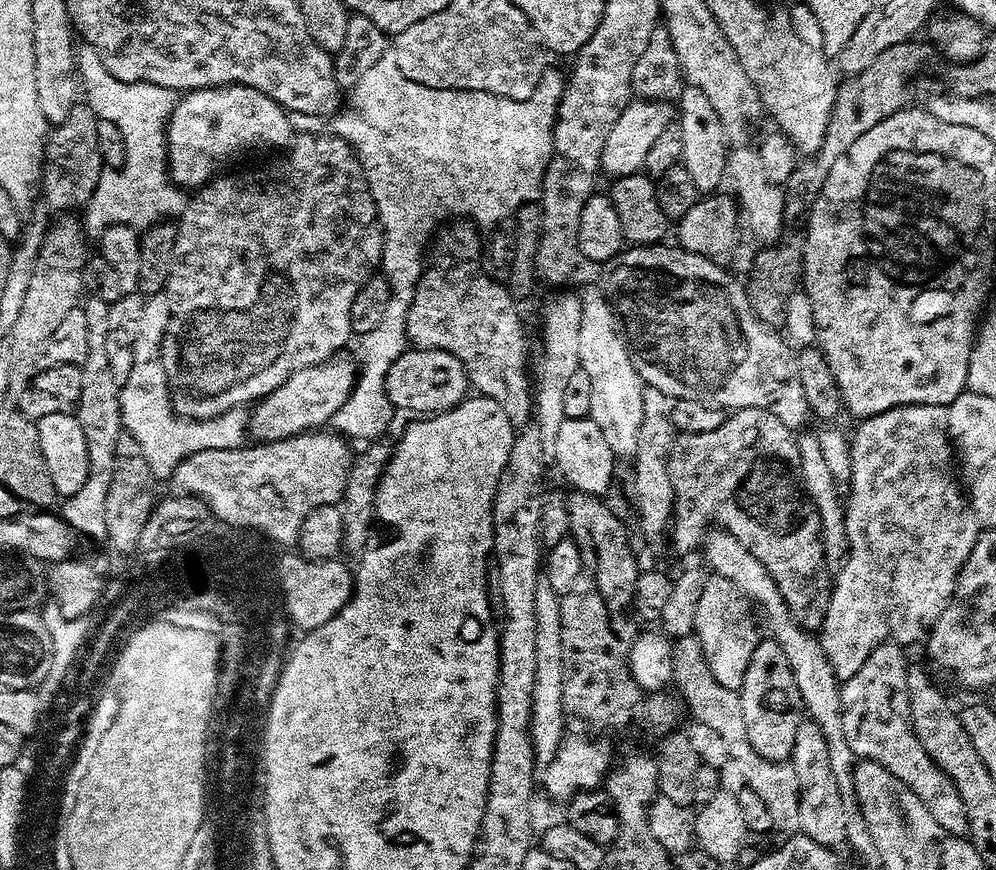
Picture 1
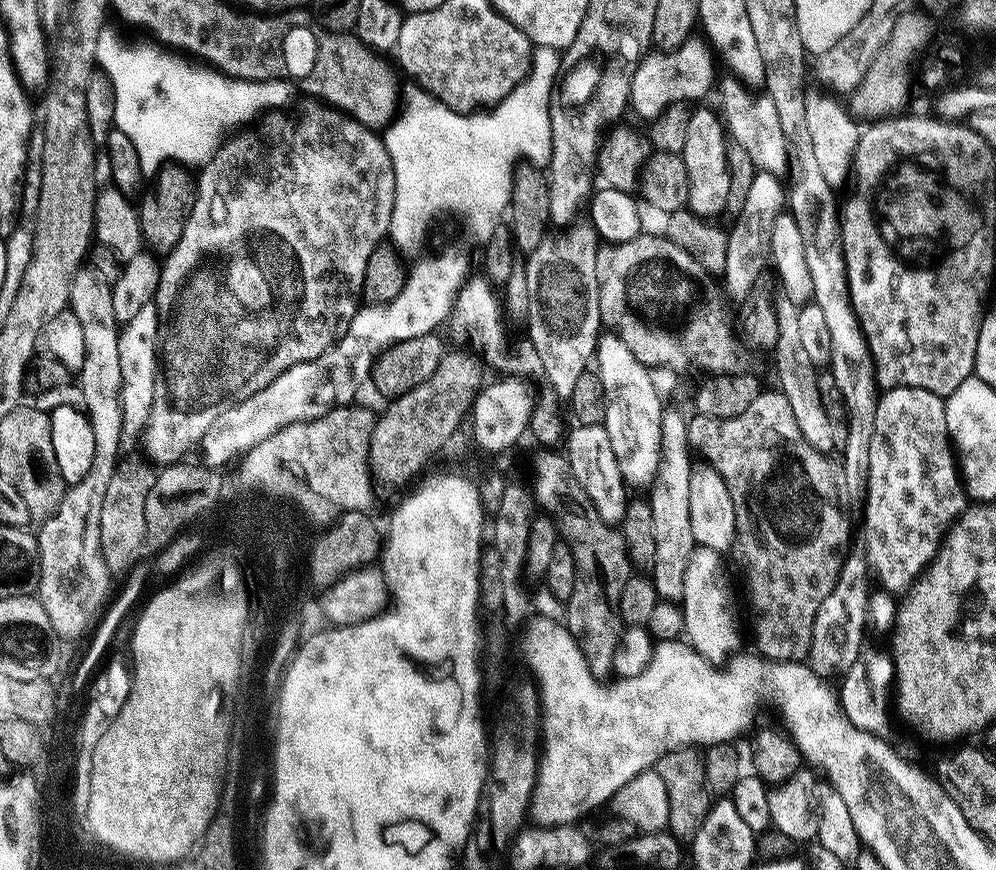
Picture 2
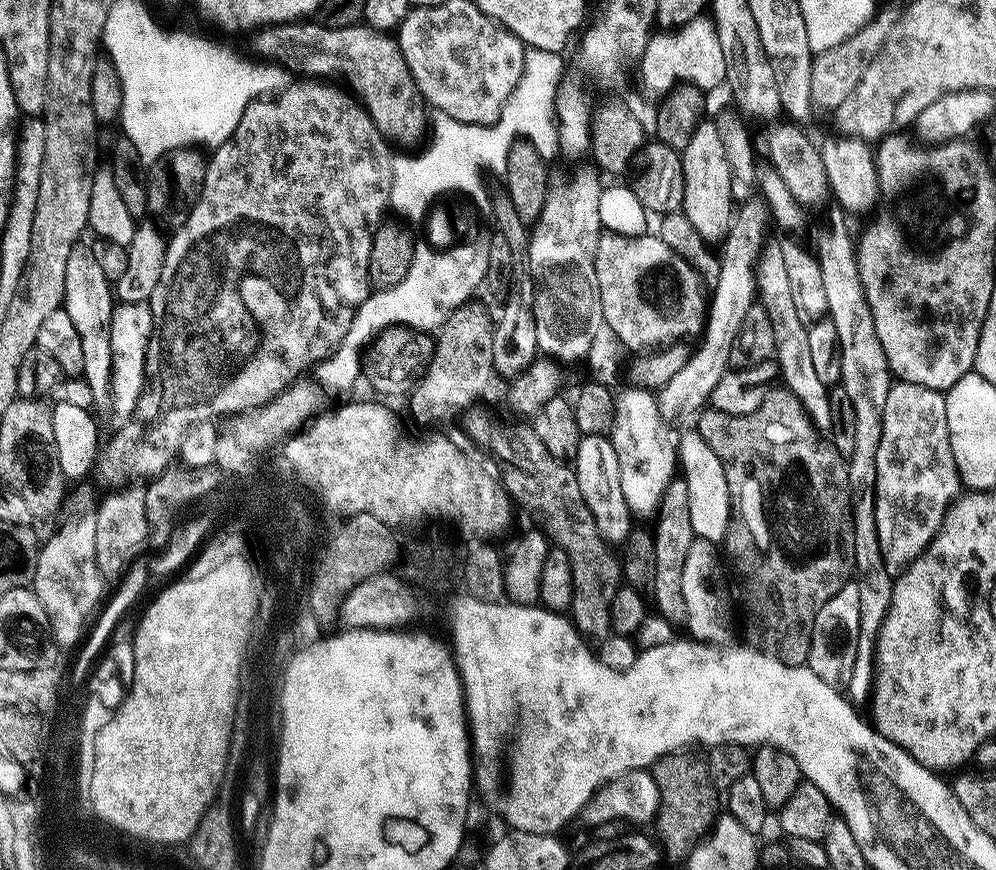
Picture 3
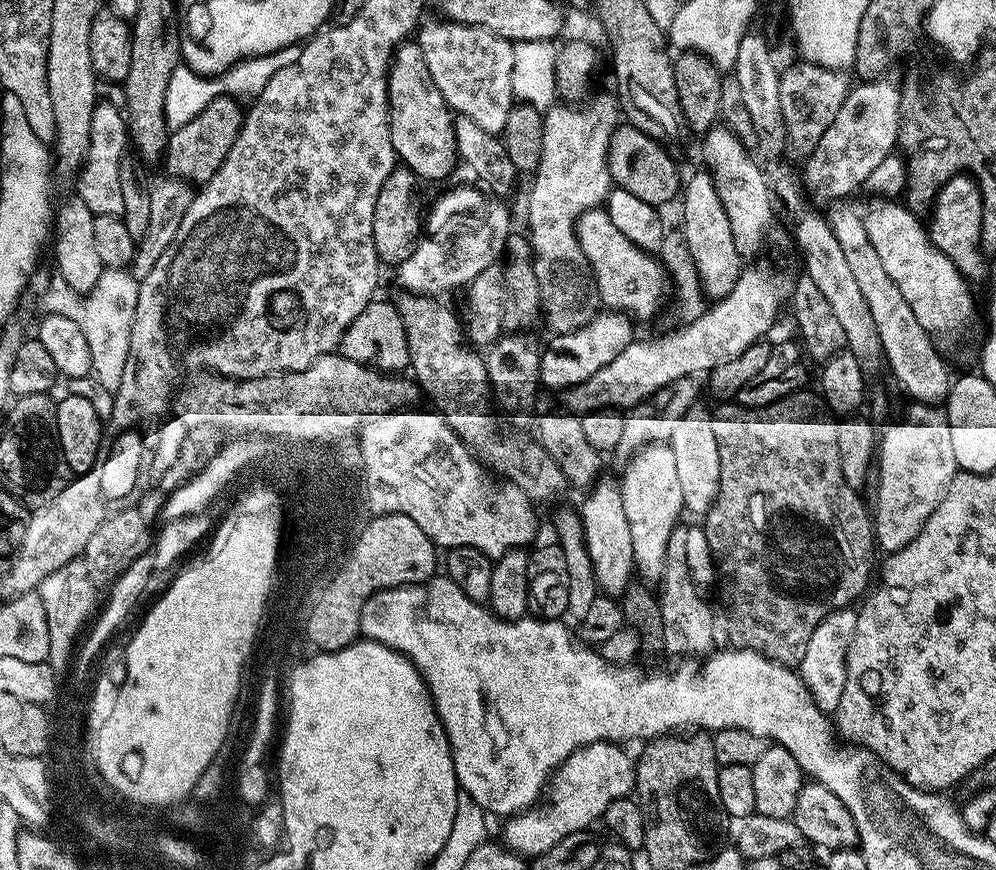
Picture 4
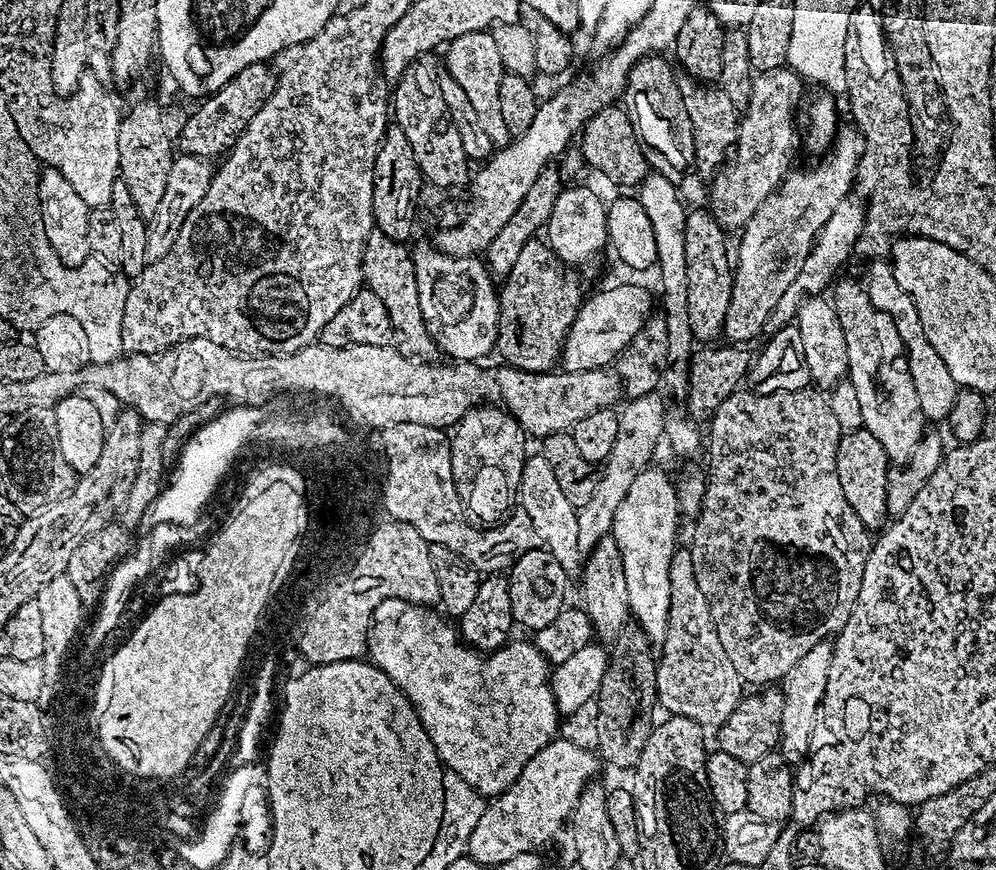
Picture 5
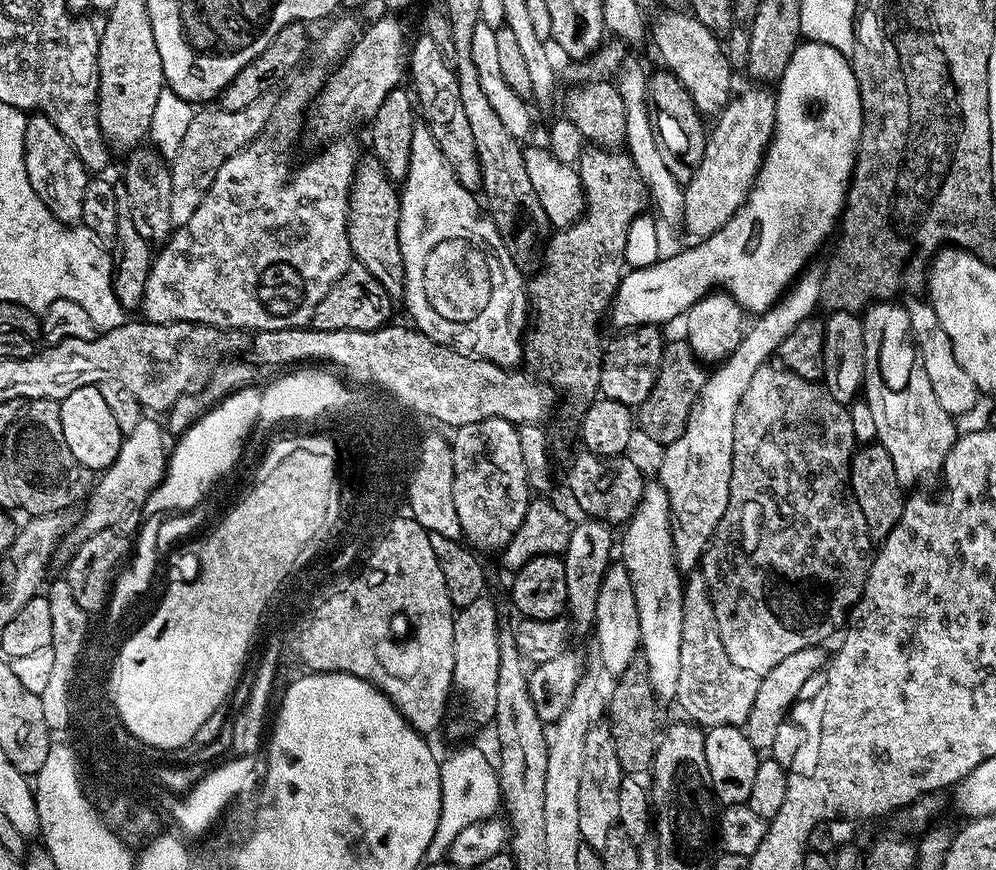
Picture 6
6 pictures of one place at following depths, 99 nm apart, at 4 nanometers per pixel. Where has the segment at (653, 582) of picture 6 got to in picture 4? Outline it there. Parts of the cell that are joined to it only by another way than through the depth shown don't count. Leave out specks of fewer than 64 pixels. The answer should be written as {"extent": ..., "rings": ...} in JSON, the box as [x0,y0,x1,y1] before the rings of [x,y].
{"extent":[620,443,685,582],"rings":[[[667,443],[647,444],[628,461],[623,472],[620,493],[626,522],[630,522],[630,539],[634,542],[635,571],[641,581],[656,582],[664,572],[670,534],[681,521],[680,512],[685,511],[674,453]]]}

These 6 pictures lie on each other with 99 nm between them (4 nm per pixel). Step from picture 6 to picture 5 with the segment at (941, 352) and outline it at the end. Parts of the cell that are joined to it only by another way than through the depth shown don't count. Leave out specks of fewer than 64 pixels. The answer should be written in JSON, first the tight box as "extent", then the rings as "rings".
{"extent":[866,258,960,421],"rings":[[[878,258],[871,261],[868,270],[868,280],[866,287],[869,296],[874,304],[880,310],[893,316],[898,332],[903,340],[905,353],[908,357],[909,370],[918,392],[920,406],[922,406],[924,417],[927,421],[949,419],[952,414],[954,402],[960,391],[959,384],[954,382],[945,362],[939,357],[938,352],[929,342],[924,328],[922,328],[921,319],[918,318],[917,306],[913,299],[903,290],[894,278],[891,263],[885,259]]]}

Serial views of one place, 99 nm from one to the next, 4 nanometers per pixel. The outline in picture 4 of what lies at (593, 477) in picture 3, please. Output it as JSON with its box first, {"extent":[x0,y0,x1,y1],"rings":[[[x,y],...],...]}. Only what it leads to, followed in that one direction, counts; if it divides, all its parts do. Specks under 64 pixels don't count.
{"extent":[578,479,634,598],"rings":[[[598,479],[591,485],[588,497],[584,500],[584,505],[578,508],[578,515],[581,526],[584,528],[585,546],[588,548],[590,562],[593,564],[593,574],[596,579],[596,587],[603,595],[613,598],[620,598],[624,594],[624,589],[634,580],[634,542],[630,539],[630,522],[626,522],[626,514],[622,506],[622,494],[620,484],[612,480]]]}

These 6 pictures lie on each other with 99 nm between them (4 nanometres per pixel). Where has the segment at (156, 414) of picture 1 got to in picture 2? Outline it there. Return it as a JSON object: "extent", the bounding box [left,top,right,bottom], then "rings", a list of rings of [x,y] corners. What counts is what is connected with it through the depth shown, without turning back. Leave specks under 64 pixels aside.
{"extent":[118,303,158,436],"rings":[[[148,303],[139,311],[132,321],[126,324],[118,336],[118,350],[120,351],[120,405],[122,406],[122,422],[124,436],[136,436],[147,429],[150,417],[153,415],[152,399],[156,396],[158,380],[158,356],[156,350],[156,319],[155,303]]]}

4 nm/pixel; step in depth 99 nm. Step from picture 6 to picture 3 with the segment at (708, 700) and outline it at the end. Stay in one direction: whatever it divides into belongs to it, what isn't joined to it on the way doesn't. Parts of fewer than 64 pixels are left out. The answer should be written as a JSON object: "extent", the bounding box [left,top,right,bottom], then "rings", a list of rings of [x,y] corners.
{"extent":[650,479,694,626],"rings":[[[673,479],[669,484],[660,501],[655,520],[656,530],[654,529],[655,540],[653,542],[655,571],[650,593],[656,599],[655,611],[666,617],[673,626],[679,626],[686,621],[686,602],[682,598],[682,566],[686,566],[686,553],[690,550],[690,542],[694,538],[690,524],[686,486],[682,479]]]}

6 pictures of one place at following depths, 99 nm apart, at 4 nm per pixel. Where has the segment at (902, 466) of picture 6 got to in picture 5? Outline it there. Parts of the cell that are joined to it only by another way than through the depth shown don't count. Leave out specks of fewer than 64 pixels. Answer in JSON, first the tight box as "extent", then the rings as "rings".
{"extent":[832,278,928,466],"rings":[[[842,278],[833,290],[832,305],[846,334],[848,380],[856,387],[863,427],[882,442],[893,465],[903,466],[926,434],[928,421],[920,406],[900,332],[893,316],[874,306],[863,283]]]}

